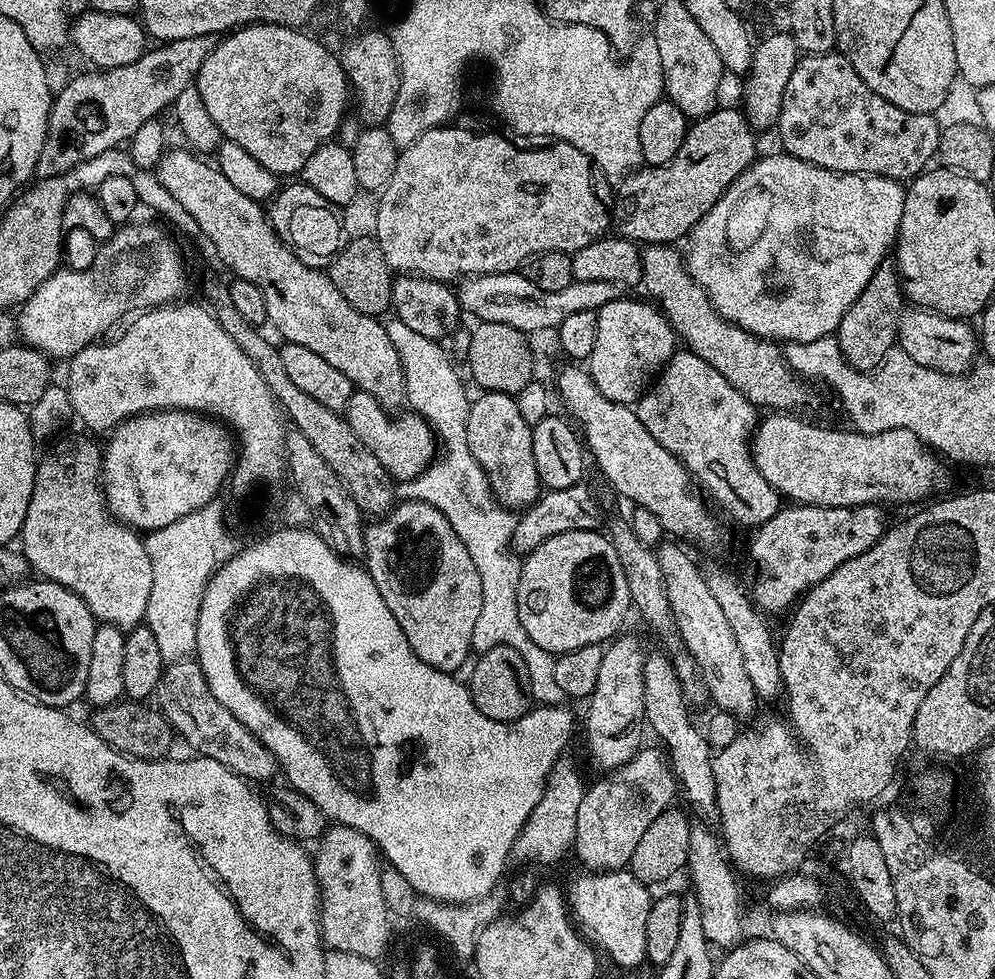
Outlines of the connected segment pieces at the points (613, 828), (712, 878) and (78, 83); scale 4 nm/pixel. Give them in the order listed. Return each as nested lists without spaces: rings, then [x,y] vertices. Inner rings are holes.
[[[641,747],[639,754],[621,768],[613,768],[608,776],[585,789],[582,803],[578,806],[577,825],[575,826],[574,856],[584,864],[589,871],[618,872],[628,868],[630,858],[650,827],[650,822],[658,818],[658,814],[667,812],[673,807],[676,794],[678,796],[678,781],[673,775],[672,766],[665,753],[656,748]]]
[[[700,826],[693,827],[686,876],[692,879],[691,891],[698,898],[702,910],[702,930],[706,930],[709,945],[728,950],[742,940],[740,931],[744,928],[744,900],[740,897],[737,873],[722,847],[721,837],[715,831],[712,832],[707,832]]]
[[[216,36],[198,38],[178,38],[157,43],[149,47],[130,66],[118,66],[103,70],[88,70],[81,76],[73,75],[68,85],[52,97],[52,109],[48,115],[48,133],[42,146],[40,160],[36,163],[35,175],[45,180],[51,176],[64,176],[71,168],[79,166],[83,160],[92,160],[119,144],[127,145],[129,140],[150,119],[168,112],[172,104],[182,94],[182,90],[193,87],[196,76],[202,70],[202,62],[214,51],[218,43]]]

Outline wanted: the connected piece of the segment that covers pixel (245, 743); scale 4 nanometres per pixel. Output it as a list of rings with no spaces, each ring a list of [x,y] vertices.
[[[189,658],[169,663],[165,667],[154,696],[156,700],[160,699],[159,711],[163,712],[173,733],[179,739],[181,736],[193,748],[191,750],[193,753],[210,758],[213,765],[229,772],[237,772],[239,776],[243,776],[249,782],[272,780],[278,776],[278,765],[274,754],[251,730],[242,726],[242,722],[238,722],[238,718],[234,718],[234,714],[230,714],[230,710],[226,710],[226,706],[222,706],[222,702],[218,702],[218,698],[214,698],[214,694],[206,682],[206,674],[202,674],[199,663],[195,659]]]

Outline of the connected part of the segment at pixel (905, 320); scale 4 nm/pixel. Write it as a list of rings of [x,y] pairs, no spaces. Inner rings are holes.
[[[905,307],[898,333],[899,351],[905,352],[918,366],[934,368],[947,376],[965,375],[977,363],[978,336],[968,320],[955,320],[929,308]]]

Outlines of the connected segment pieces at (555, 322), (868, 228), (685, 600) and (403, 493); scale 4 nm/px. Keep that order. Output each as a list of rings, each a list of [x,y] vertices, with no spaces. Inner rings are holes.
[[[523,271],[495,272],[485,276],[469,276],[461,279],[458,284],[458,295],[461,309],[468,312],[479,323],[502,322],[506,326],[514,326],[520,332],[544,332],[547,328],[559,329],[566,318],[578,314],[581,310],[599,312],[606,302],[621,299],[621,285],[614,282],[582,282],[573,280],[570,286],[562,290],[541,290],[524,277]]]
[[[787,154],[779,155],[761,155],[757,158],[726,189],[722,198],[718,198],[718,202],[714,202],[714,206],[710,206],[708,213],[693,226],[686,240],[686,245],[688,244],[686,267],[688,273],[694,278],[694,282],[698,282],[698,286],[702,286],[702,290],[706,290],[708,300],[722,318],[726,318],[742,330],[760,336],[764,340],[805,344],[835,333],[846,314],[846,310],[850,310],[850,306],[858,298],[858,294],[862,294],[862,290],[866,290],[866,284],[870,282],[870,278],[874,278],[876,271],[885,263],[884,255],[887,252],[889,255],[900,229],[906,188],[901,181],[891,180],[885,176],[865,176],[858,172],[835,172],[829,168],[819,168],[810,162],[799,160]]]
[[[676,542],[661,543],[658,555],[664,575],[666,598],[670,598],[670,610],[674,614],[680,640],[684,643],[684,649],[694,658],[699,675],[704,681],[705,693],[716,703],[715,707],[737,718],[752,716],[756,712],[758,697],[754,682],[750,682],[746,672],[745,659],[742,658],[741,647],[730,628],[729,619],[713,597],[702,568],[679,546],[681,547]]]
[[[395,318],[389,320],[386,327],[392,334],[392,345],[394,350],[398,350],[398,358],[406,373],[407,395],[416,396],[416,414],[432,427],[442,445],[438,462],[415,480],[401,483],[399,495],[404,500],[421,500],[442,510],[454,534],[462,538],[462,546],[470,550],[478,578],[482,578],[482,614],[478,614],[478,626],[474,626],[472,652],[479,654],[494,646],[510,646],[518,650],[530,674],[533,701],[540,706],[563,705],[566,697],[558,682],[554,682],[556,656],[542,650],[542,646],[534,646],[534,642],[530,642],[530,634],[526,634],[522,622],[518,622],[518,582],[522,560],[512,549],[518,520],[496,499],[482,466],[478,466],[478,458],[470,454],[470,446],[466,442],[470,395],[464,389],[464,380],[452,365],[451,358],[444,353],[445,345],[441,341],[422,338],[422,334],[410,330],[406,322]]]

